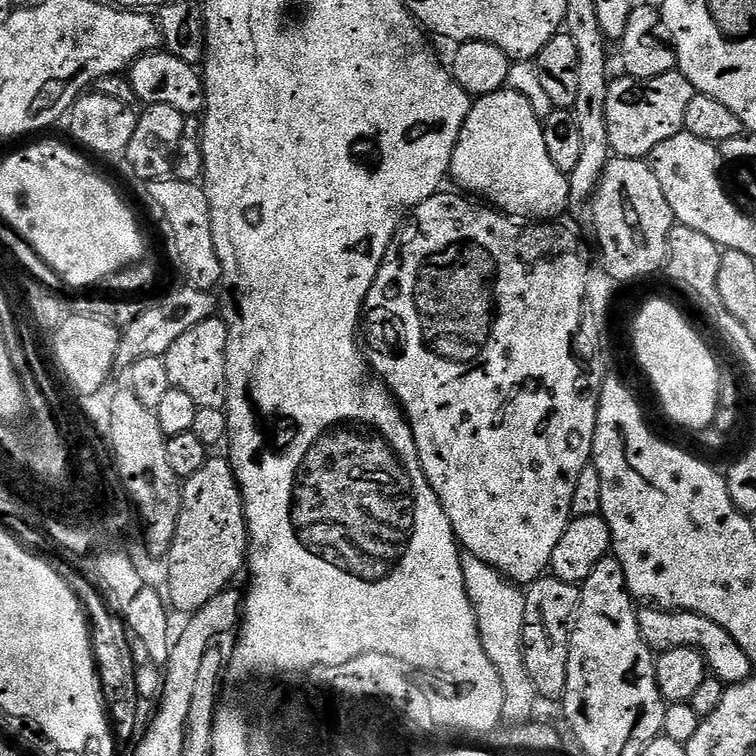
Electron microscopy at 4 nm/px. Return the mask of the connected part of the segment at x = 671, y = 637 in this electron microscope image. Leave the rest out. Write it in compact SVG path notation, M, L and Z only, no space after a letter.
M644 606L637 611L636 617L642 638L657 653L669 652L671 648L696 648L704 656L707 671L717 676L725 686L740 684L753 675L754 666L750 658L746 658L742 646L730 640L718 622L710 622L710 618L702 618L702 614Z

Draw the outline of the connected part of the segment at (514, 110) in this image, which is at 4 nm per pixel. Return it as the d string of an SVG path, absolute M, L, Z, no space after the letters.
M507 86L494 94L481 96L473 103L454 146L450 180L457 184L455 187L461 193L471 194L521 222L552 222L570 208L568 177L562 170L558 170L558 166L554 166L546 151L542 121L536 117L534 110L530 110L527 98Z

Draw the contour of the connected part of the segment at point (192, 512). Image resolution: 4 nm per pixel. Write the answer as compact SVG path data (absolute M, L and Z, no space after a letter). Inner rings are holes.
M208 458L200 470L182 484L182 506L174 542L170 546L166 563L168 563L167 599L171 607L180 612L191 614L206 606L215 595L227 589L232 579L246 568L248 554L248 523L244 517L244 499L240 496L240 484L231 463L227 459Z

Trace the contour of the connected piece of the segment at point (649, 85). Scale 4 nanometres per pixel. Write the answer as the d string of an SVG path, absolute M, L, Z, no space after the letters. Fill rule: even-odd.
M667 72L649 80L613 79L606 94L606 134L610 134L610 146L617 157L639 160L651 157L658 142L674 138L684 131L686 106L690 106L694 89L681 72Z

